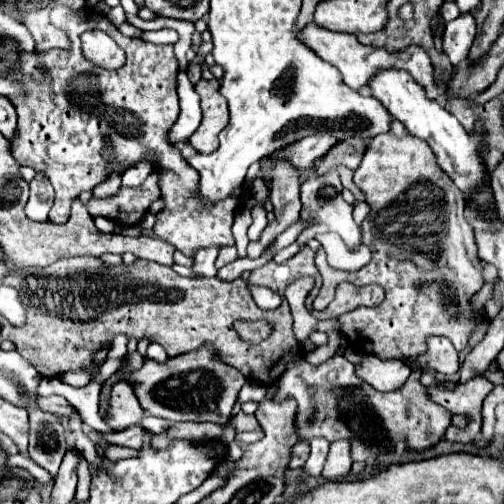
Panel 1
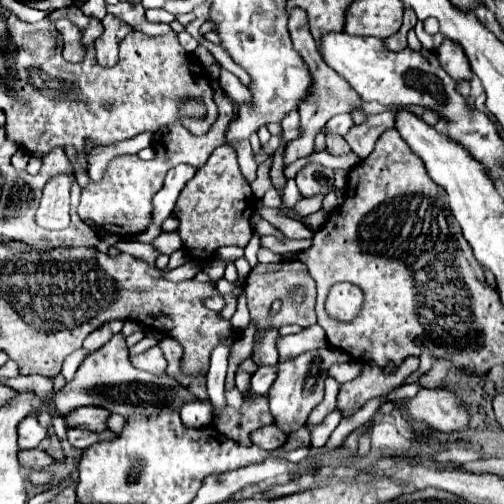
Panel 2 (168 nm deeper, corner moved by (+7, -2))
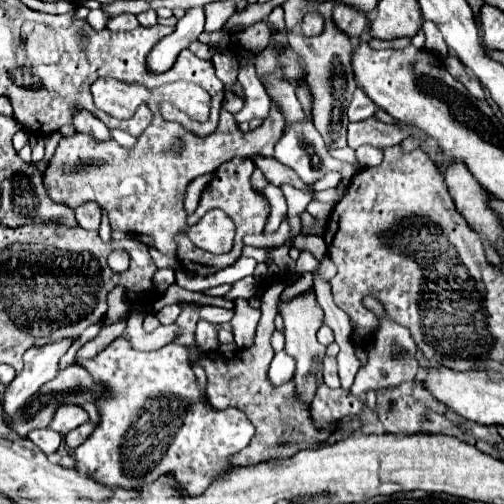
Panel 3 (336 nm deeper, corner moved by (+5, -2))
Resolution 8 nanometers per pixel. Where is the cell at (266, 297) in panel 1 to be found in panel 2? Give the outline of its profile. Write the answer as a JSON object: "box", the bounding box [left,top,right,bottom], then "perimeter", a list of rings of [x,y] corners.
{"box":[232,292,250,331],"perimeter":[[[243,292],[237,299],[236,312],[232,316],[232,326],[238,331],[245,330],[250,323],[249,311],[246,304],[245,292]]]}

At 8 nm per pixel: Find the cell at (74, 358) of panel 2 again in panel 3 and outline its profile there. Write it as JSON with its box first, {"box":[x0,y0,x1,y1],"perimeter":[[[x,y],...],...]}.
{"box":[74,338,254,496],"perimeter":[[[116,338],[104,352],[94,360],[88,360],[84,366],[92,374],[94,382],[106,390],[104,398],[96,400],[100,422],[86,442],[74,450],[76,460],[96,482],[106,486],[138,488],[170,472],[188,494],[196,496],[202,494],[212,480],[224,476],[228,468],[232,468],[228,462],[230,456],[246,448],[254,436],[254,426],[242,411],[236,408],[214,410],[206,400],[202,400],[198,380],[188,364],[188,348],[182,344],[172,342],[154,352],[140,352],[130,348],[126,338]]]}

